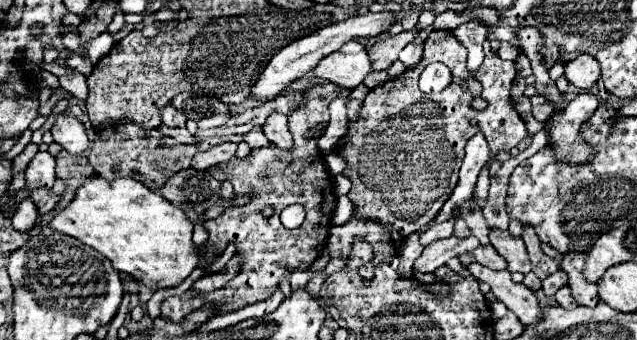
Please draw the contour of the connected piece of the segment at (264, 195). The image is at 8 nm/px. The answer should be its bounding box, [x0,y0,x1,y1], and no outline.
[162,83,348,319]

